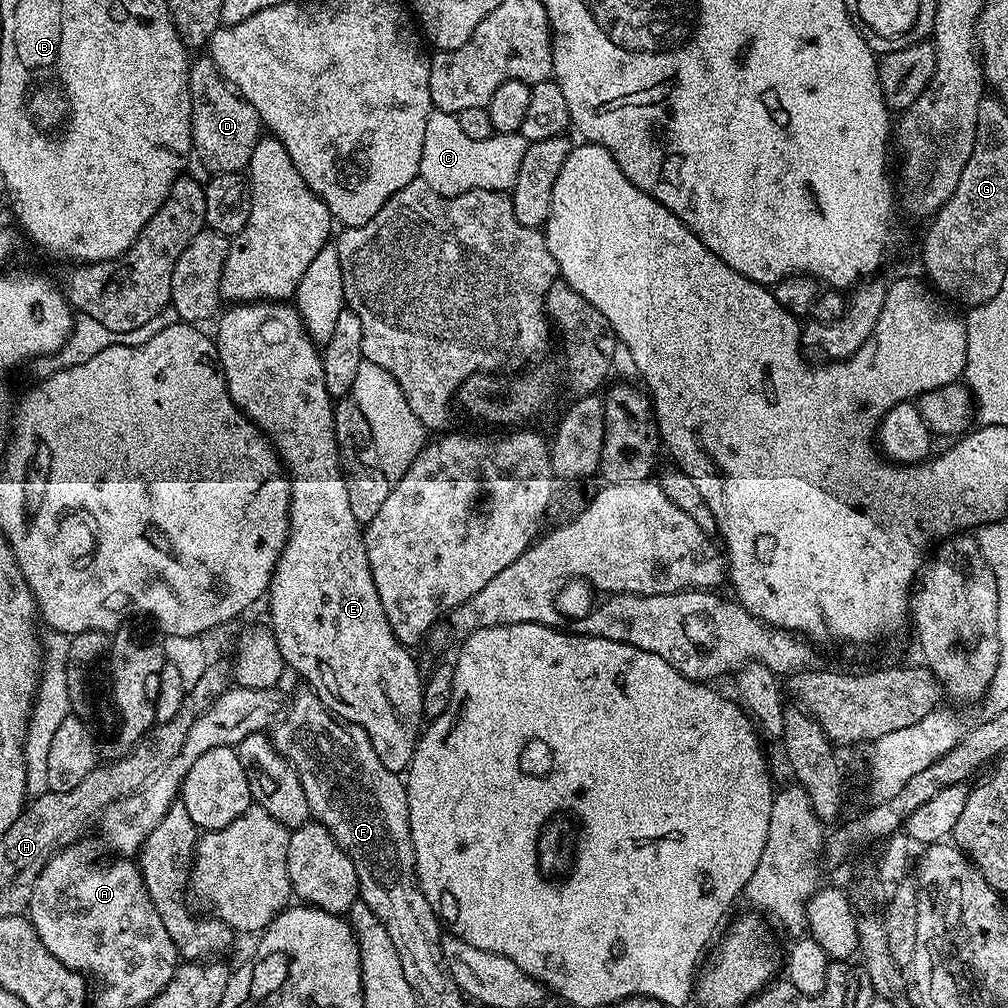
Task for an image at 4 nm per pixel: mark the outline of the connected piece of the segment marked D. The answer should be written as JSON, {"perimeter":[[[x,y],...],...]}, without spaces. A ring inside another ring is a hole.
{"perimeter":[[[200,55],[188,65],[188,85],[192,99],[192,150],[195,159],[200,159],[212,174],[243,173],[250,162],[250,154],[254,154],[254,146],[262,135],[260,115],[225,80],[214,66],[212,57]]]}

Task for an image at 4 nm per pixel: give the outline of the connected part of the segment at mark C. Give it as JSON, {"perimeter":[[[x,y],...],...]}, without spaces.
{"perimeter":[[[434,110],[426,118],[426,134],[422,142],[419,179],[425,180],[439,196],[461,196],[474,190],[507,193],[518,178],[518,166],[526,158],[530,141],[519,132],[493,134],[485,140],[468,137],[458,126],[458,118],[450,112]]]}

